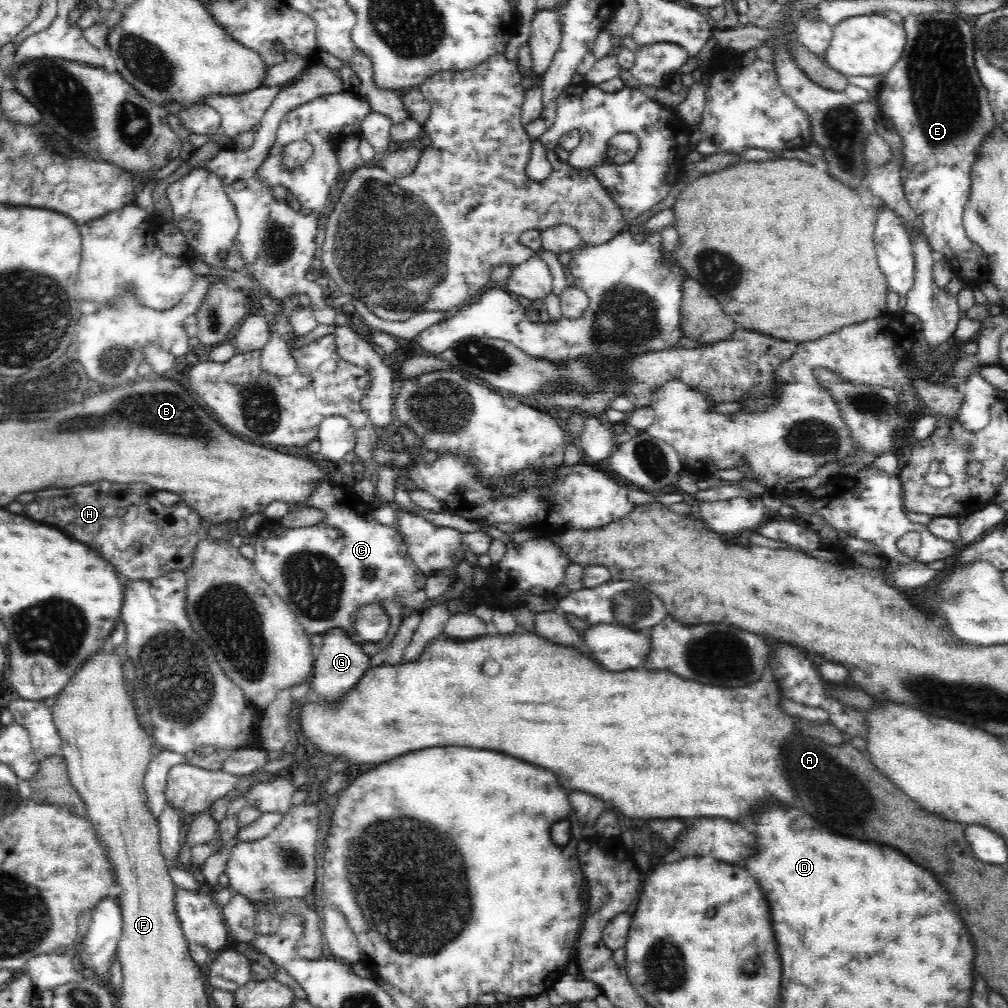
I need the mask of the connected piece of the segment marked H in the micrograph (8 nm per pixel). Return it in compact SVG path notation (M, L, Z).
M107 481L73 488L50 488L36 492L38 498L34 500L34 504L24 506L22 514L40 524L44 522L43 525L56 528L70 539L88 547L111 564L115 574L123 580L152 580L170 571L188 569L194 557L196 542L207 538L206 531L210 525L202 523L200 517L182 503L174 507L162 506L156 501L156 492L143 483L124 486Z

